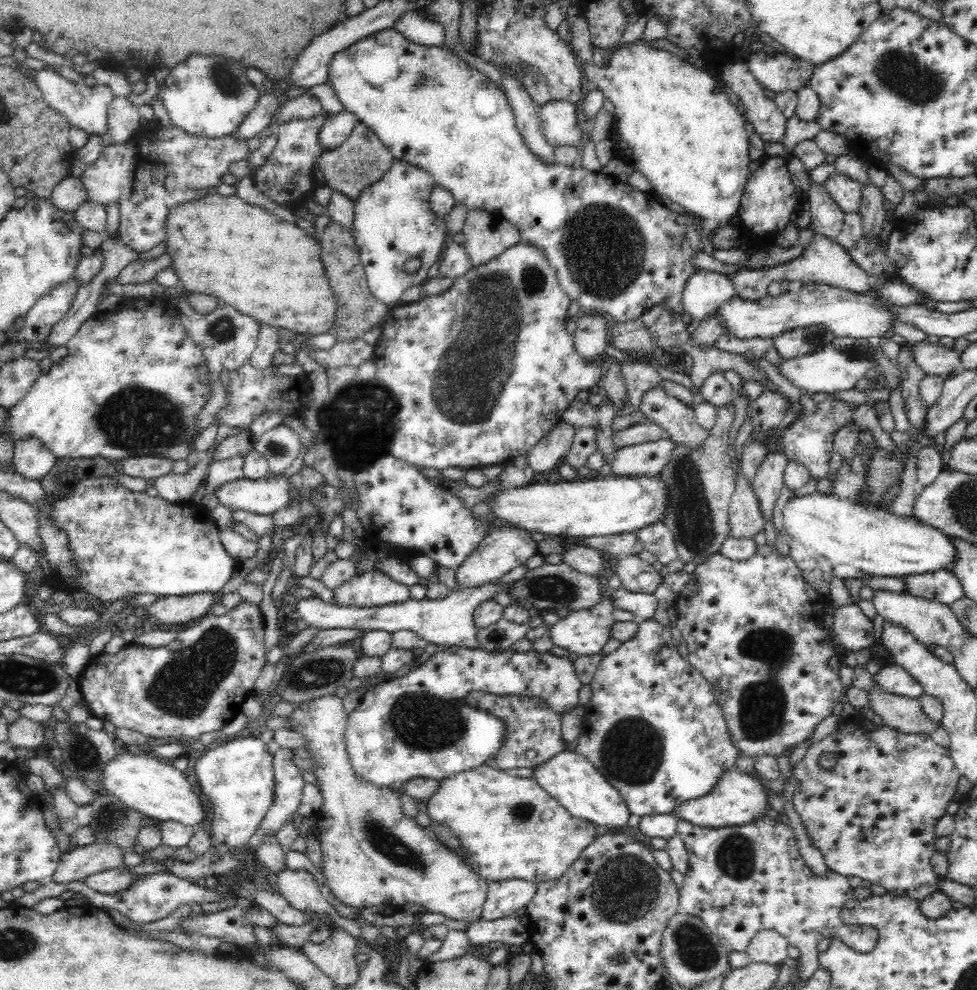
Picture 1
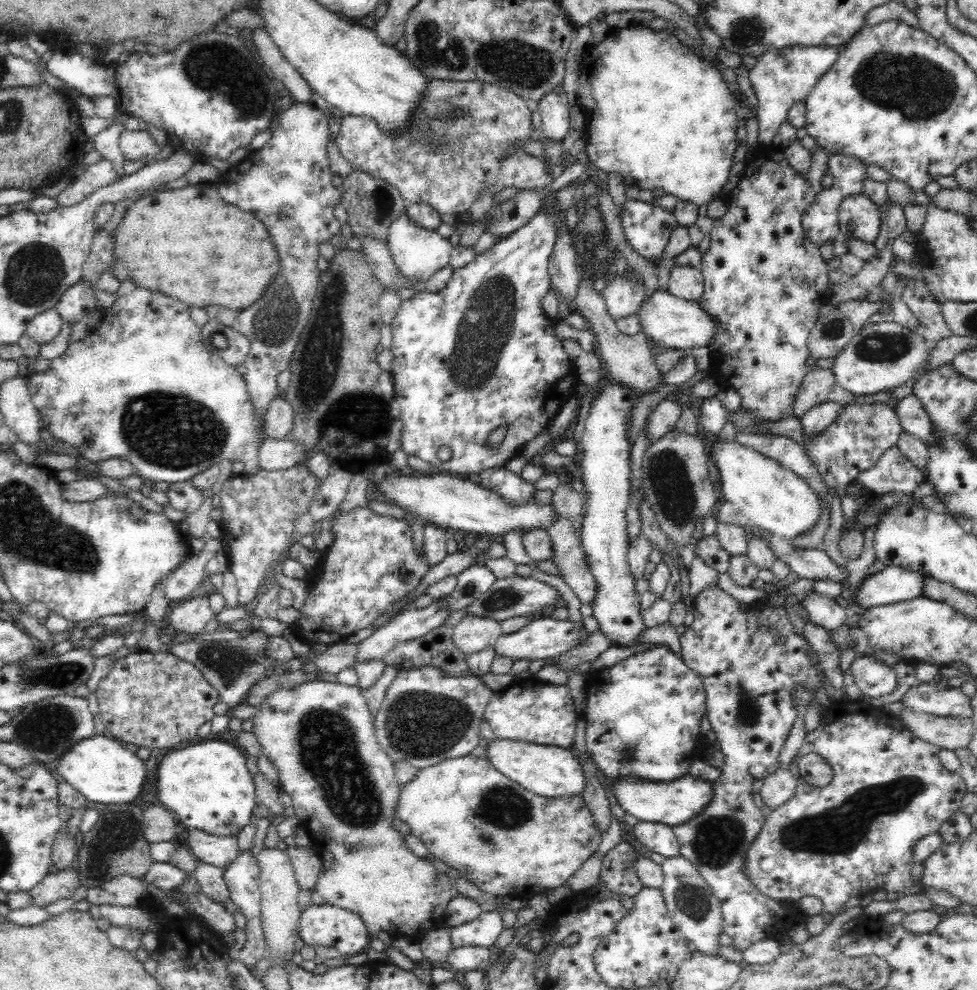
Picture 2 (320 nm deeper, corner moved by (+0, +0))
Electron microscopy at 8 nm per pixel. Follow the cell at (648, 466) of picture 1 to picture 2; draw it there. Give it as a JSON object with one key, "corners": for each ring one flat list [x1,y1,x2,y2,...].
{"corners":[[662,399,649,416,647,424,649,441,659,440,668,432,675,430,683,407,678,401]]}

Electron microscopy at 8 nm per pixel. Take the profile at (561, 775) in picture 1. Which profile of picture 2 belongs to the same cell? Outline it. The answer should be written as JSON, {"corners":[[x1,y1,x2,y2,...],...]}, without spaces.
{"corners":[[507,738,492,739,485,749,486,759,509,780,520,784,529,792,547,798,581,795,585,788,585,777,578,755,572,749,536,744]]}

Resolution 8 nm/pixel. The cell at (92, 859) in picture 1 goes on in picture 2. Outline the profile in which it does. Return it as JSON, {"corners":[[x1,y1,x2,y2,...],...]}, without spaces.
{"corners":[[76,867,63,871,48,873,34,888,31,888,30,905,46,909,49,904,62,898,71,898,78,888,78,871]]}

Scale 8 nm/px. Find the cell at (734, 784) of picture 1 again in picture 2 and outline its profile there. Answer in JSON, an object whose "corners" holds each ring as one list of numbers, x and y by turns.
{"corners":[[687,774,668,783,644,781,638,777,621,777,611,780,612,795,618,805,640,822,660,823,674,827,692,819,713,798,711,782]]}

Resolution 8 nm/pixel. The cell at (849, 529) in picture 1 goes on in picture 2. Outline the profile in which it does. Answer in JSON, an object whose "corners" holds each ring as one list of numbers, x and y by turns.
{"corners":[[719,438,712,444,710,462,714,461,724,501,742,513,750,525,759,526,788,540,802,532,808,532,818,518,818,495,791,469,785,469,778,461,760,454,737,441]]}

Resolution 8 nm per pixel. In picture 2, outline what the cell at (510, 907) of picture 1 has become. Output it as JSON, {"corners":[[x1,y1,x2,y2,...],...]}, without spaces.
{"corners":[[484,912,471,922,450,928,452,948,490,948,504,929,502,916,498,912]]}

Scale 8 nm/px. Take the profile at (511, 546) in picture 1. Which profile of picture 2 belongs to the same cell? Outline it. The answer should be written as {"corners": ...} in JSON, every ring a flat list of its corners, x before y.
{"corners":[[436,603,426,608,411,609,398,615,392,622,378,628,370,637,359,642,354,664,366,661,382,661,396,645,428,634,442,625,448,613,438,609]]}

